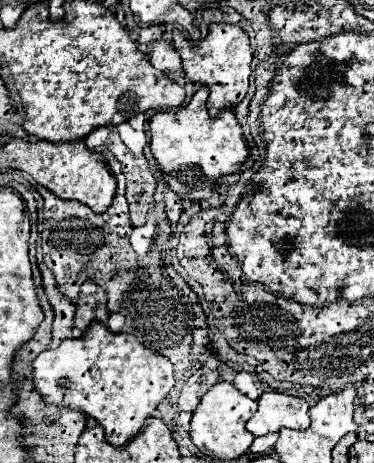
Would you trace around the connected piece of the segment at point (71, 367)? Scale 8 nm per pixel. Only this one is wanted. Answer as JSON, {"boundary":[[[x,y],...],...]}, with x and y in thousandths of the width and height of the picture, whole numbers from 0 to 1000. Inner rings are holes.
{"boundary":[[[249,698],[217,732],[174,732],[152,754],[99,767],[88,827],[120,870],[249,901],[275,922],[286,957],[324,965],[377,931],[388,905],[468,832],[468,819],[463,788],[425,762],[388,754],[366,728],[307,724],[281,702]]]}

